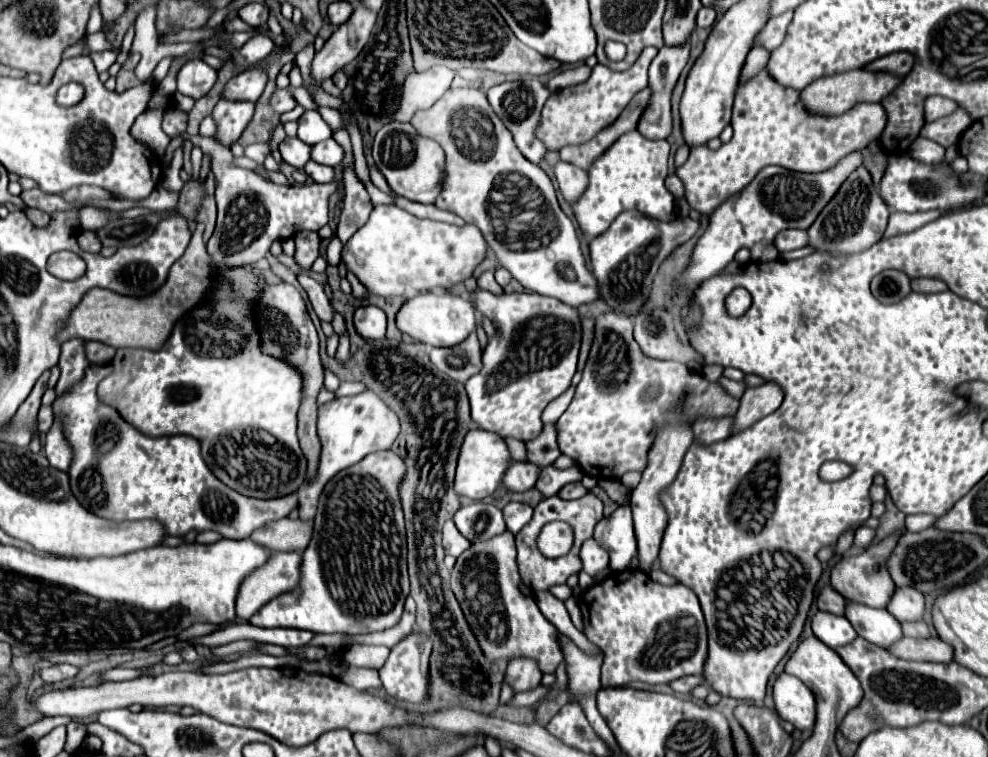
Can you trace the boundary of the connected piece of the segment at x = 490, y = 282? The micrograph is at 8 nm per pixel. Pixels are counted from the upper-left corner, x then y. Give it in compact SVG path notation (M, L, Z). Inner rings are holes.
M486 270L480 278L478 278L478 286L484 288L484 290L490 290L490 292L502 292L502 288L496 284L494 280L494 270Z

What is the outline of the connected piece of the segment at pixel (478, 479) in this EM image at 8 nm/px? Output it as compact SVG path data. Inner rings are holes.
M470 430L468 438L464 438L460 460L456 468L456 492L460 496L466 496L470 500L484 500L486 496L492 496L500 486L506 470L512 464L512 454L504 442L504 438L496 436L494 432L484 430Z

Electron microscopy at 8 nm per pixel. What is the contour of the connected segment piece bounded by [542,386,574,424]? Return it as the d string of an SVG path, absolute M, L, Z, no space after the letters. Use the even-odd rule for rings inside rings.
M570 386L568 392L564 392L562 396L558 396L556 400L552 400L552 402L548 404L548 408L544 408L544 412L542 412L542 422L544 422L544 424L554 424L554 422L562 416L562 412L568 408L572 396L574 396L574 386Z

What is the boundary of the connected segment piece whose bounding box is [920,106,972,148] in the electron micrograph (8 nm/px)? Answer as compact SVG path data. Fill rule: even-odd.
M958 106L956 112L952 112L950 116L938 118L936 122L926 122L924 128L920 130L920 136L926 136L944 148L950 148L952 144L956 144L956 140L964 134L964 130L970 124L972 124L970 112Z

